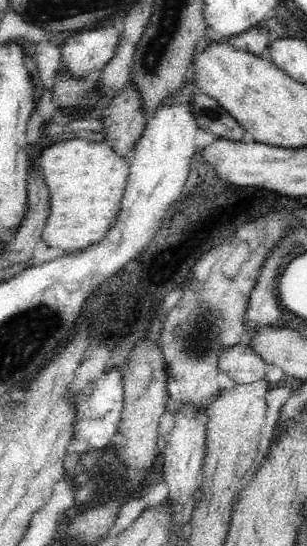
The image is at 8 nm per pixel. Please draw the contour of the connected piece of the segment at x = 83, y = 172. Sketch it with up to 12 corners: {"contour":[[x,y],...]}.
{"contour":[[103,140],[39,152],[42,239],[76,253],[124,214],[131,160]]}

